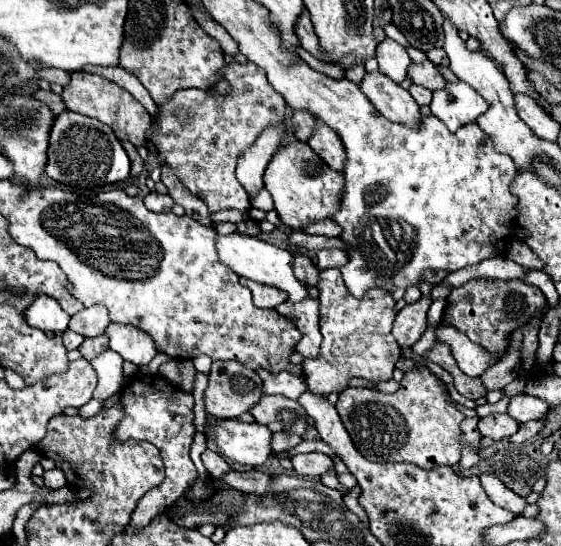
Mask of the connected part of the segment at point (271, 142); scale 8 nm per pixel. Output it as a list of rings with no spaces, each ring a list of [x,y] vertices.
[[[283,125],[269,127],[261,133],[261,139],[253,143],[247,151],[241,153],[237,163],[237,181],[245,187],[247,195],[253,197],[263,189],[263,171],[269,159],[275,155],[283,137]]]

